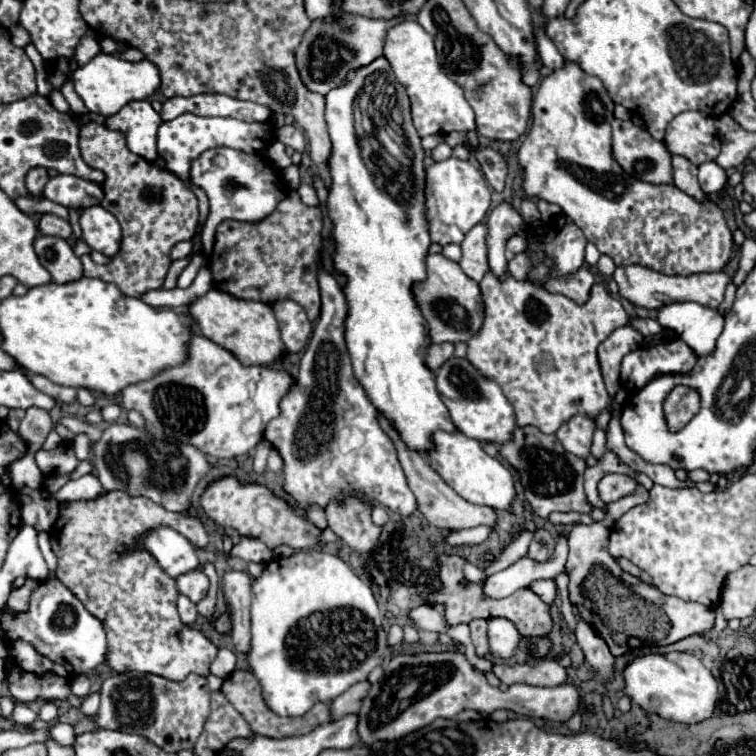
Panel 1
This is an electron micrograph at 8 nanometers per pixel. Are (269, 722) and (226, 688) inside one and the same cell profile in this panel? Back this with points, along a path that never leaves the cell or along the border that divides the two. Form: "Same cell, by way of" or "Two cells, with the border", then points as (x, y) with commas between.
Same cell, by way of (252, 700)

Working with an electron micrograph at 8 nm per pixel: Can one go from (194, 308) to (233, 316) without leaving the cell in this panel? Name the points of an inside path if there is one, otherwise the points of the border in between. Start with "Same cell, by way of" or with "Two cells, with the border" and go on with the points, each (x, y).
Same cell, by way of (230, 314)

